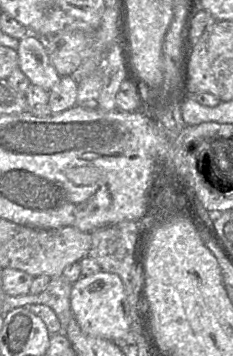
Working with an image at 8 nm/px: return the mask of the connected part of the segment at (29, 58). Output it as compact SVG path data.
M29 33L19 40L16 52L18 67L28 77L30 83L47 91L59 83L61 76L50 62L47 51L37 35Z

